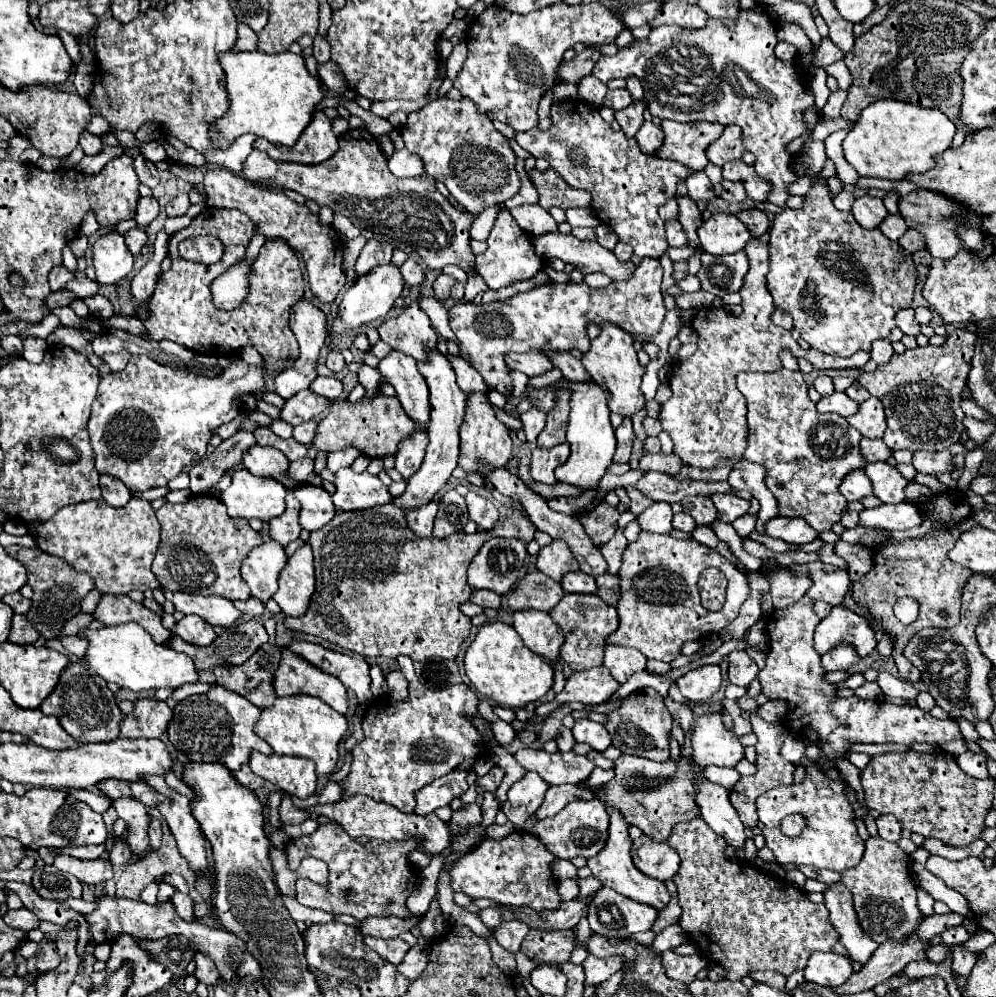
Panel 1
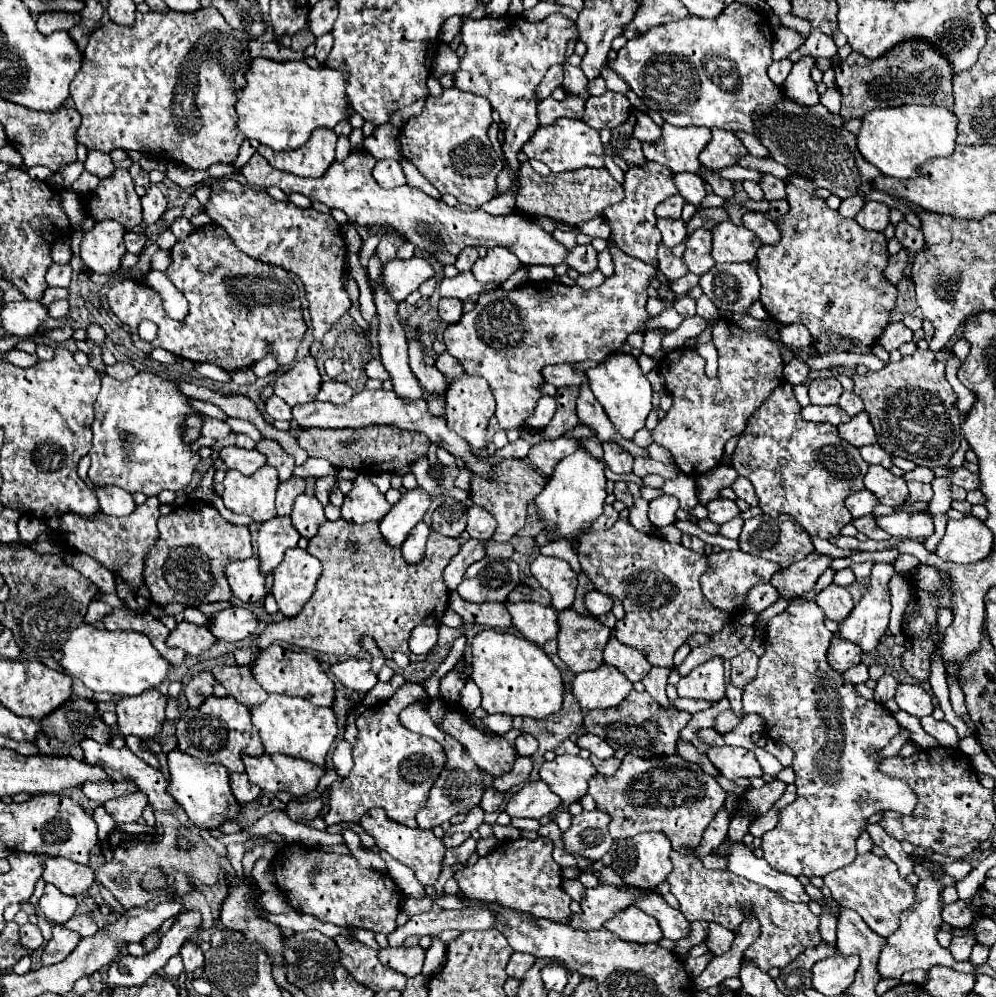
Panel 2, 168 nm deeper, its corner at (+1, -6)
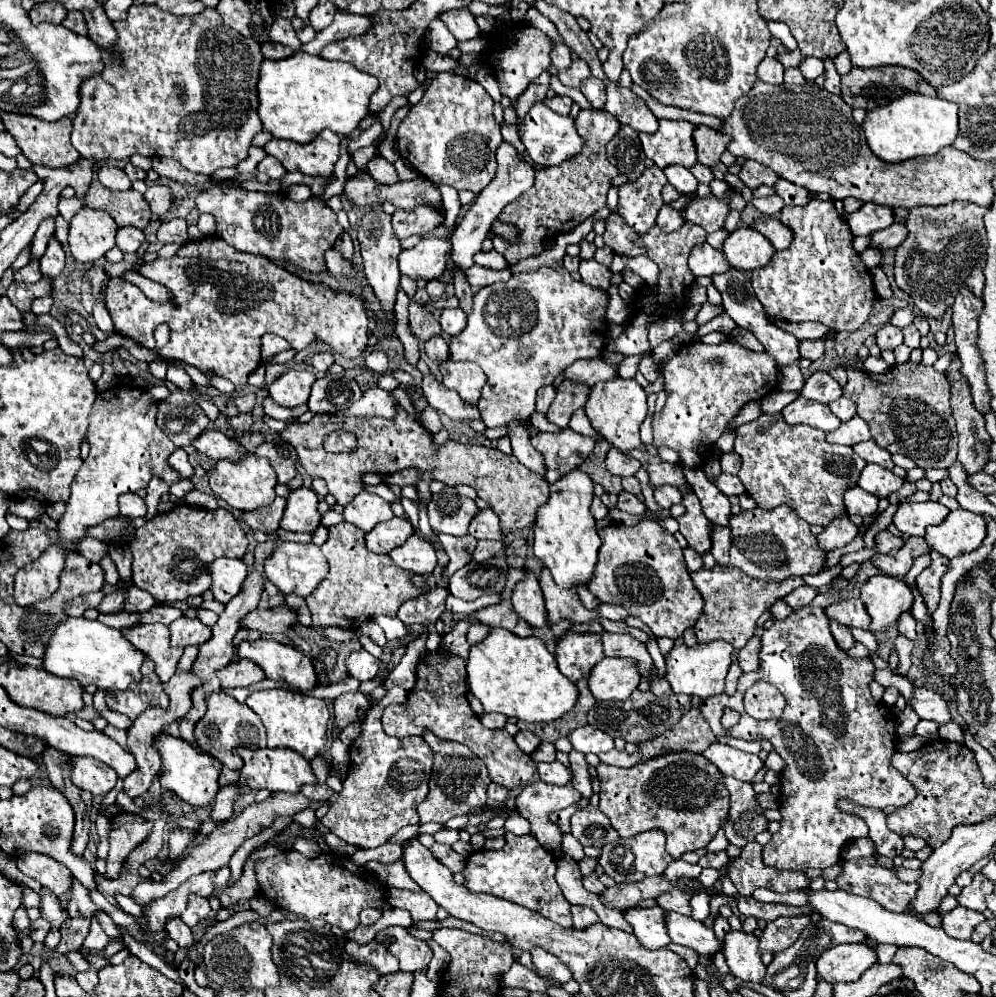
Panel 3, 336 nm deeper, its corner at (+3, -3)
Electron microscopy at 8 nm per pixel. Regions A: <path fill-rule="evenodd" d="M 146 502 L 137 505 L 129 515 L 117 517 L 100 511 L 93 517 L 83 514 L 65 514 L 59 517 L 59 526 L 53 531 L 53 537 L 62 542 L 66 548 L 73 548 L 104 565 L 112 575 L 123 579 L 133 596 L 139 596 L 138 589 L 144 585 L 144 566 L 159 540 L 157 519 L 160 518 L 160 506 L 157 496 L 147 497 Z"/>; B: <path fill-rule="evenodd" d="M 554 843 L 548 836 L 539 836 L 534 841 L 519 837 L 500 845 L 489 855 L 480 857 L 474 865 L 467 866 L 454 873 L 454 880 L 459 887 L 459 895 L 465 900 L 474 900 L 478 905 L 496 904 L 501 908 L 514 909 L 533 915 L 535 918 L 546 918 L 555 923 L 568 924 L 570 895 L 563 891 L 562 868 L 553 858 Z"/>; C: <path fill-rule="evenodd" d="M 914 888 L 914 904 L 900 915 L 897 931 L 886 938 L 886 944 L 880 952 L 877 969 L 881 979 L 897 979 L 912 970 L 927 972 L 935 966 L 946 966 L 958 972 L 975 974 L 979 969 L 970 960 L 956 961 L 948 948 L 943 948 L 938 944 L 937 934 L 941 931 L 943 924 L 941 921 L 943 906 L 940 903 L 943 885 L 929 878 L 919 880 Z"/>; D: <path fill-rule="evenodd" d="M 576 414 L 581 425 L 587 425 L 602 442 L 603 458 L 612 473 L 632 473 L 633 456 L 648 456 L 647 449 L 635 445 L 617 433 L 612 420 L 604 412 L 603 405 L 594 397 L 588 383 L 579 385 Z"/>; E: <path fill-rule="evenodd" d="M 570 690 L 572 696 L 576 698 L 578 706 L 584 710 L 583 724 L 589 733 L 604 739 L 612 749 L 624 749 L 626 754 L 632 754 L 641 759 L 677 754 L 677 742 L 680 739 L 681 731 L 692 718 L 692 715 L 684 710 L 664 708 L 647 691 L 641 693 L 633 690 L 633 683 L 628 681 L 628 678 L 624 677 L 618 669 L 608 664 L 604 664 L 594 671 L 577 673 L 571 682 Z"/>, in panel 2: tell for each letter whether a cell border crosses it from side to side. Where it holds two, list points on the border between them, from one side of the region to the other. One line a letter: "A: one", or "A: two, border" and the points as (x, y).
A: one
B: one
C: one
D: two, border (602, 442), (604, 440), (613, 440), (621, 444), (633, 455)
E: two, border (633, 690), (614, 706), (590, 709), (584, 712)

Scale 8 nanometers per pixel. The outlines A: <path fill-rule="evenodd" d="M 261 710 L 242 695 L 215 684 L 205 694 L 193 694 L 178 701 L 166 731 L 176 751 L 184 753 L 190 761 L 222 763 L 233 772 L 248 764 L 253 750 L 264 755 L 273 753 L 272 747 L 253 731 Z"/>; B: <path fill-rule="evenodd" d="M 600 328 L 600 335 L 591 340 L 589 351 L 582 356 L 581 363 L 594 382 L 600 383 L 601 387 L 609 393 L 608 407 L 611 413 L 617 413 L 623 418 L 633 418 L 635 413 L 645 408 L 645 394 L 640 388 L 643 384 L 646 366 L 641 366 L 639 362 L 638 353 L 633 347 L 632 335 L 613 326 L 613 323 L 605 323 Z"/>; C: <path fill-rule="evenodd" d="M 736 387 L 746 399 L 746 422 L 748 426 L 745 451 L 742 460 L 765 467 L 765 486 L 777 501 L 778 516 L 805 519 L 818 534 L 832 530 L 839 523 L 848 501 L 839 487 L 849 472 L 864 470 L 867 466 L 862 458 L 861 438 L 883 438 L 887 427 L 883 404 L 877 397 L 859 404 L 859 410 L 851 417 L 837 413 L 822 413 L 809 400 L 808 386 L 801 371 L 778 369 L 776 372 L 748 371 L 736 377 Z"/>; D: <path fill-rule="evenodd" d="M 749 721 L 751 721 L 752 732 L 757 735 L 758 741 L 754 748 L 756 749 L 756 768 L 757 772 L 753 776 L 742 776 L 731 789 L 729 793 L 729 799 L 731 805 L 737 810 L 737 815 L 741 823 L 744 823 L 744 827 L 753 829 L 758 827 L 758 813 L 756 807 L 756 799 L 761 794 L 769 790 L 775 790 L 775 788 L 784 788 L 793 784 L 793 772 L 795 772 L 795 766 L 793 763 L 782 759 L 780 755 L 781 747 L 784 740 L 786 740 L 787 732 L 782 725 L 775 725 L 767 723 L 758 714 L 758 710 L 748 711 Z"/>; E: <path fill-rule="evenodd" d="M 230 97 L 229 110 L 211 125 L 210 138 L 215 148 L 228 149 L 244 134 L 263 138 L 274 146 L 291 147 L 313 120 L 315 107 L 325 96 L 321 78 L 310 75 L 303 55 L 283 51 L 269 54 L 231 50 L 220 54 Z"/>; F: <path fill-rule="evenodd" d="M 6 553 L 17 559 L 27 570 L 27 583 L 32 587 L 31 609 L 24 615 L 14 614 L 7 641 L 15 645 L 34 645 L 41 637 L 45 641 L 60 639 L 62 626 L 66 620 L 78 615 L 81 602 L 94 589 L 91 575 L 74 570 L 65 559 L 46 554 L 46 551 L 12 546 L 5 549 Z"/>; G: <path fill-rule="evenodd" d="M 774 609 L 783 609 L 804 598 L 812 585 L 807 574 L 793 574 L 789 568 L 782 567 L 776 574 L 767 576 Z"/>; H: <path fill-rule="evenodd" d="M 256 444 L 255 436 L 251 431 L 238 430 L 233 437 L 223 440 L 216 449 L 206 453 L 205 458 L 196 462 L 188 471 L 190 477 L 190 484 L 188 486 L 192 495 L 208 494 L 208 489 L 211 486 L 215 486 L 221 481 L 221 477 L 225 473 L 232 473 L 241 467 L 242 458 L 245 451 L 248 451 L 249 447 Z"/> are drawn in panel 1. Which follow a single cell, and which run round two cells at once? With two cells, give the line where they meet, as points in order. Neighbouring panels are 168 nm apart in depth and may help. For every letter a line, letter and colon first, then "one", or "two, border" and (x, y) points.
A: one
B: one
C: two, border (846, 417), (846, 421), (862, 437)
D: one
E: one
F: two, border (24, 614), (24, 617), (36, 631), (38, 637)
G: one
H: one

